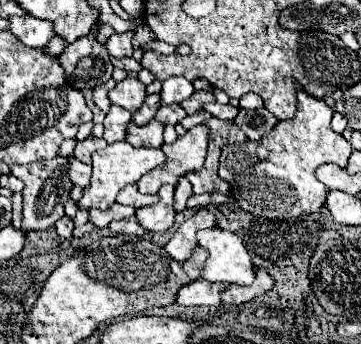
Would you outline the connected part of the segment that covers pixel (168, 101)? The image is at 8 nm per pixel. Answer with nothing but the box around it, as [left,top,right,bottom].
[162,77,194,105]

